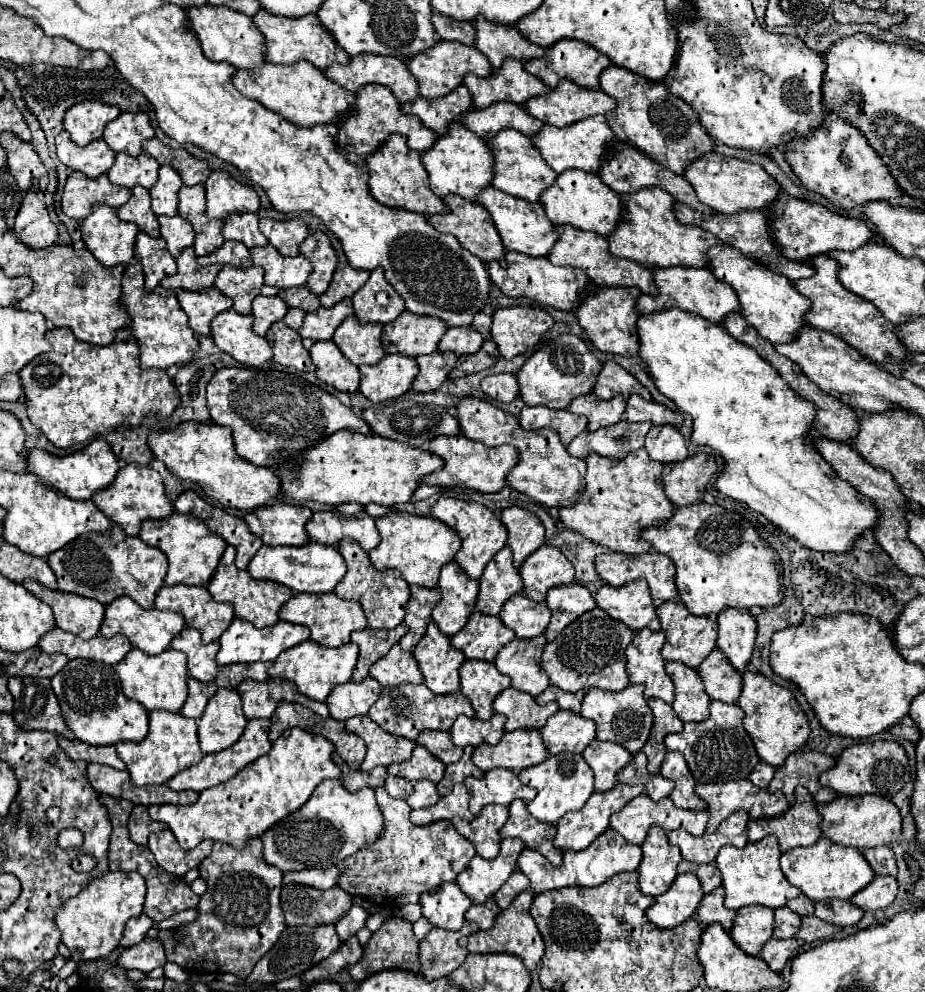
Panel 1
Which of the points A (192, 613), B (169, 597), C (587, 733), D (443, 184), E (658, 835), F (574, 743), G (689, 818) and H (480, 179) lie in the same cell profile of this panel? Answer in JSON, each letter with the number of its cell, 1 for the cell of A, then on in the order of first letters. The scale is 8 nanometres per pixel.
{"A":1,"B":1,"C":2,"D":3,"E":4,"F":2,"G":5,"H":3}

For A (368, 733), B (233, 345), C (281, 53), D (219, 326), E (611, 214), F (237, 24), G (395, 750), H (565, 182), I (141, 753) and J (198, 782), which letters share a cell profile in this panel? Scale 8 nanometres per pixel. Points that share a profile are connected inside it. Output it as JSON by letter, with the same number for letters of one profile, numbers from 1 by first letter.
{"A":1,"B":2,"C":3,"D":2,"E":4,"F":5,"G":1,"H":4,"I":6,"J":7}

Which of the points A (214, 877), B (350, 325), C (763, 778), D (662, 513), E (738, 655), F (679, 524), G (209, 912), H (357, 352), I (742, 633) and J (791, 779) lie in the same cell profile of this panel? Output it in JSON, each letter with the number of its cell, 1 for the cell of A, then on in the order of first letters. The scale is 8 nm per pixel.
{"A":1,"B":2,"C":3,"D":4,"E":5,"F":6,"G":1,"H":2,"I":5,"J":7}

